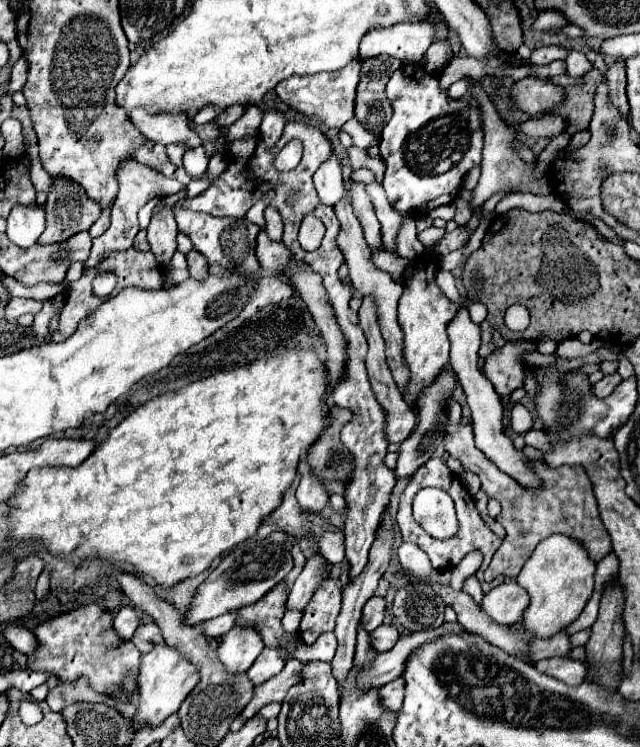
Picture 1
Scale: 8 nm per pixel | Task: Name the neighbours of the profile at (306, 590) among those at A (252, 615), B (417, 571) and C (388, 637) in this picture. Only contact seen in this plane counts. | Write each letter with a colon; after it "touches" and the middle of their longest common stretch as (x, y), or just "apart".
A: touches (286, 599)
B: apart
C: apart

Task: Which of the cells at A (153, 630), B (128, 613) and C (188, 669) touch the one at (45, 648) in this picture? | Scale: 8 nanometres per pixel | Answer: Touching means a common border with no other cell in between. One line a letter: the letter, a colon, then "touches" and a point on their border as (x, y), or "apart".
A: touches (136, 647)
B: touches (117, 631)
C: touches (139, 666)

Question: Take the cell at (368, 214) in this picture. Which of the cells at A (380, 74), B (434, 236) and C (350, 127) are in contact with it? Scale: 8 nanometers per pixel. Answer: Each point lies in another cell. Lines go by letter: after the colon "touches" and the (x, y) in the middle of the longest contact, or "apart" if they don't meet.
A: apart
B: apart
C: apart

